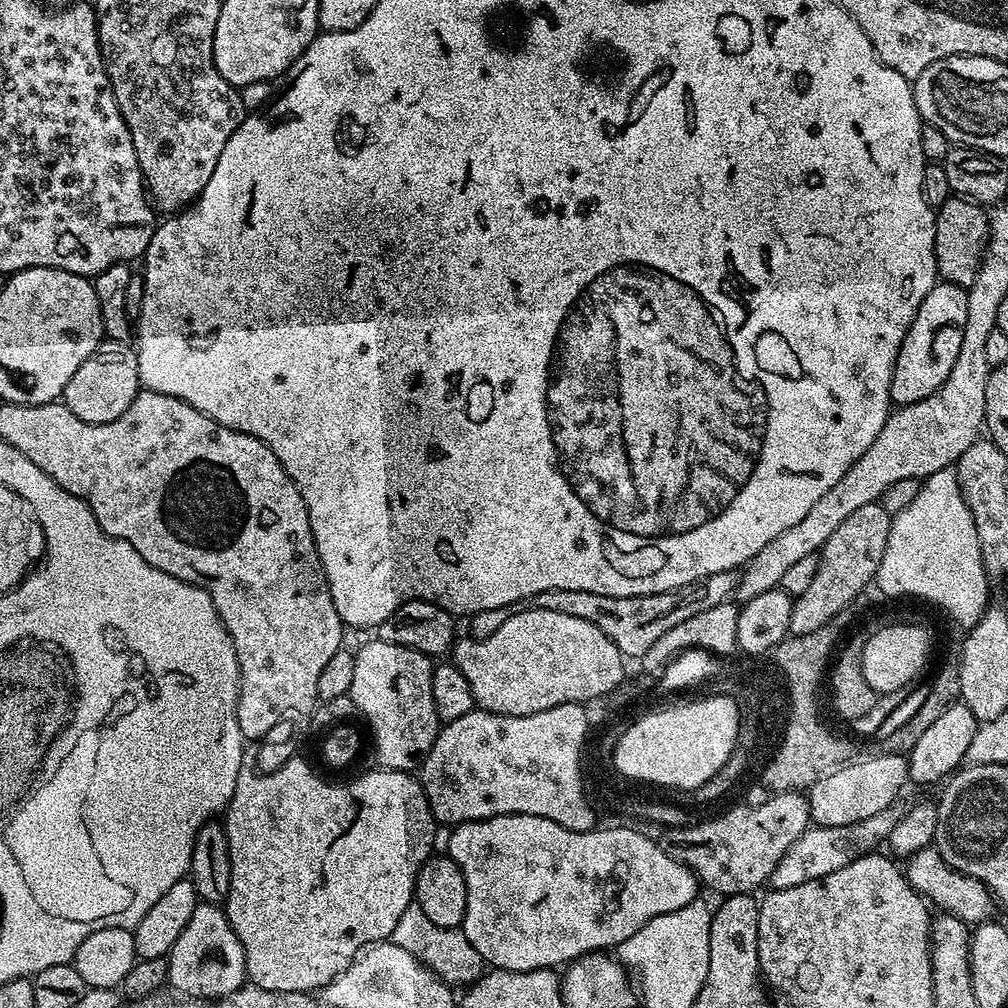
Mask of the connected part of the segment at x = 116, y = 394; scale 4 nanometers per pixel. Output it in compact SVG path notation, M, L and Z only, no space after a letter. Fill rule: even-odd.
M124 346L113 348L116 348L113 352L100 350L96 355L86 358L86 362L74 370L70 382L66 382L62 403L70 410L70 414L74 414L74 418L82 418L82 422L114 422L114 418L119 418L142 390L135 351L128 349L127 352Z

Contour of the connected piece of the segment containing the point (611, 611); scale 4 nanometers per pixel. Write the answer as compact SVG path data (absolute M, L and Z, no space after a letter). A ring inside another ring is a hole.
M735 571L723 572L722 574L710 574L701 580L690 582L686 586L678 586L669 592L662 594L650 594L649 596L631 596L630 598L614 598L606 594L590 594L586 590L550 590L529 600L519 600L510 606L498 606L494 610L482 610L475 612L470 618L472 624L471 635L478 640L485 640L490 634L519 612L525 612L531 608L538 610L558 610L569 612L578 618L586 618L586 622L594 622L614 646L625 658L639 658L658 642L661 634L666 634L678 622L686 622L686 618L694 618L694 614L702 614L702 610L710 610L710 606L718 606L725 603L735 593L738 576Z

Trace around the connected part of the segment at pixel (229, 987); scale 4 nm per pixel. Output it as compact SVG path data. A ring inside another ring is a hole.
M197 903L186 930L178 934L178 942L174 942L166 959L168 984L181 996L191 996L193 1000L220 1000L246 983L242 942L238 942L238 934L234 934L228 915L219 904Z

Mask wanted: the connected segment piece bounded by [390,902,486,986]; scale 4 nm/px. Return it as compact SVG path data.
M415 902L404 911L402 918L398 918L398 926L394 926L390 940L449 986L471 985L481 977L486 968L483 958L478 954L478 950L474 950L474 946L470 946L463 931L434 926L434 922L430 922L430 918L422 914L422 910Z

